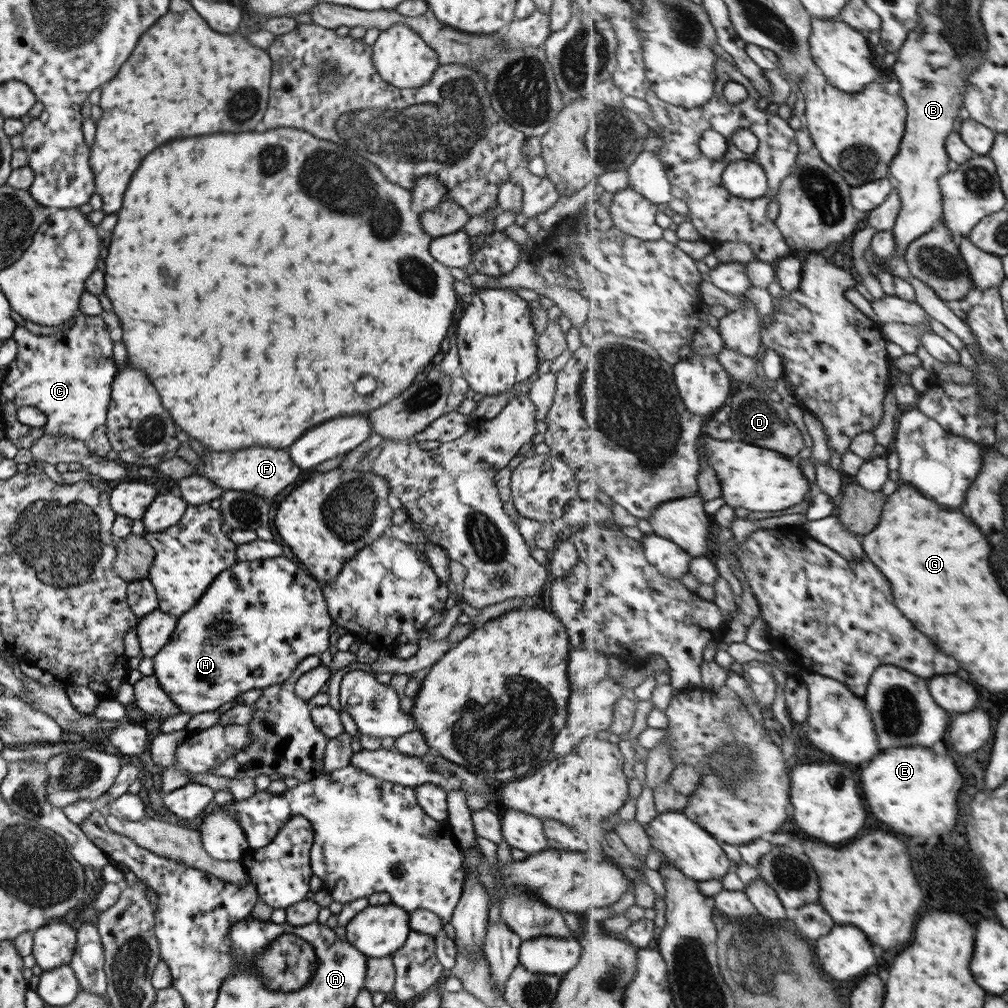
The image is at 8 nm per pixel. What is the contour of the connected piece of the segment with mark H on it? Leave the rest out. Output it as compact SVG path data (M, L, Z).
M283 556L267 558L263 560L251 560L236 562L233 566L219 572L214 581L205 589L199 600L189 610L179 615L176 619L175 627L168 642L165 643L153 656L152 675L158 680L159 686L168 694L173 704L180 708L180 712L189 714L199 714L199 712L211 712L221 704L234 700L242 692L247 692L252 688L264 689L271 685L282 685L284 680L291 676L298 662L308 655L319 655L329 648L329 636L333 622L327 612L327 605L320 589L320 583L313 577L305 574L295 562L291 562Z

